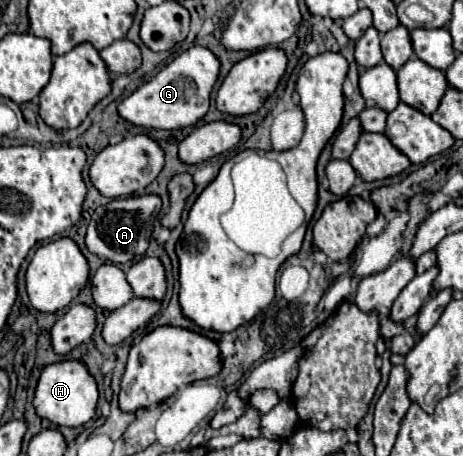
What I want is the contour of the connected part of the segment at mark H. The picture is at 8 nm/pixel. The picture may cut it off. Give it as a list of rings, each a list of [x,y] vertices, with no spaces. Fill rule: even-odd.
[[[67,359],[47,365],[41,371],[37,389],[35,389],[35,409],[37,415],[43,419],[49,419],[57,425],[67,427],[79,427],[93,419],[95,409],[99,401],[99,389],[95,377],[89,373],[87,365],[81,359]]]

